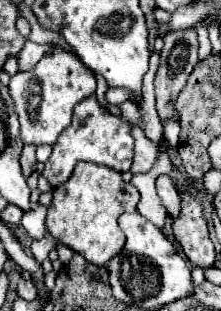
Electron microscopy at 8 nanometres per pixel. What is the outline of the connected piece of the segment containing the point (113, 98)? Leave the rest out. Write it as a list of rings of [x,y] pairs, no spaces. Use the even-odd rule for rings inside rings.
[[[110,88],[106,92],[106,100],[110,104],[122,104],[122,102],[128,101],[131,99],[131,91],[127,88]]]

